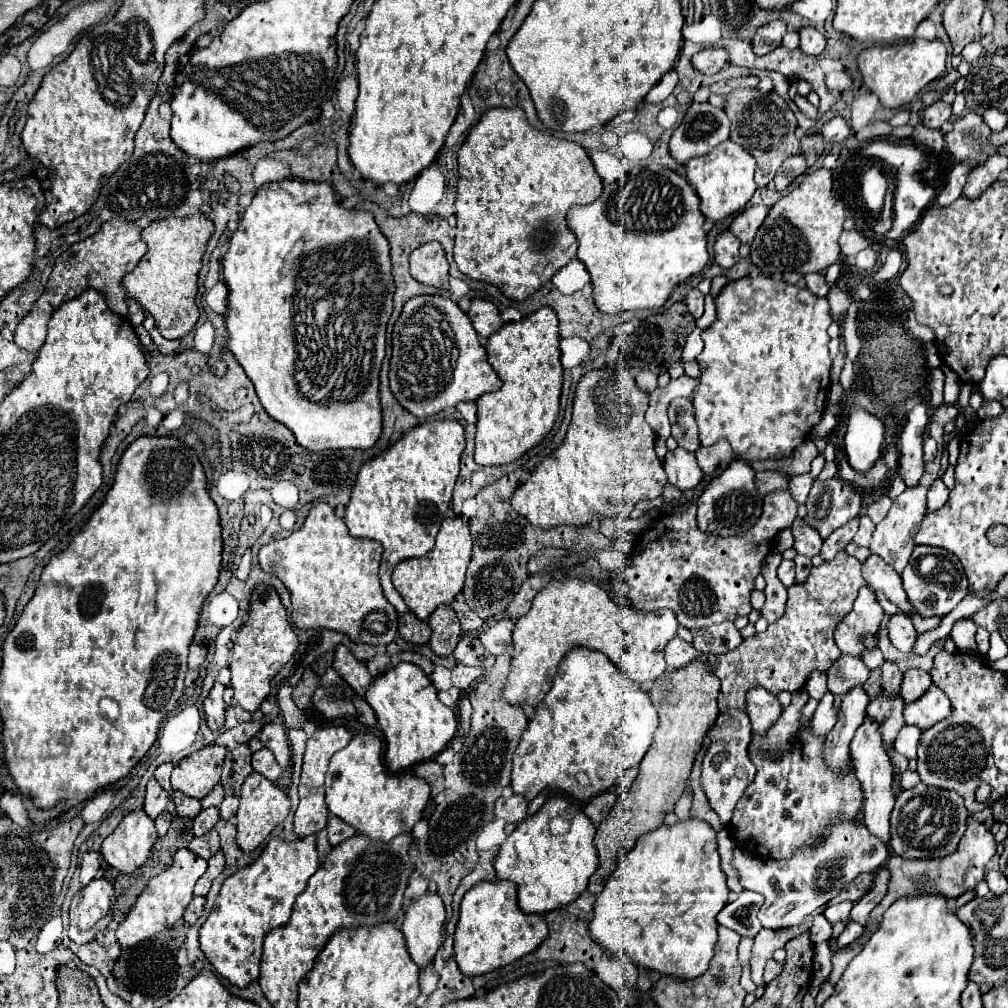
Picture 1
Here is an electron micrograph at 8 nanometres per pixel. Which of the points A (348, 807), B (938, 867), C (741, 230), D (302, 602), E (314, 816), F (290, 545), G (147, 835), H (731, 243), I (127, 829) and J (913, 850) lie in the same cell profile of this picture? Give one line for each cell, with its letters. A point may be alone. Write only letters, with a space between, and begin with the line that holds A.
A
B
C
D F
E
G I
H
J

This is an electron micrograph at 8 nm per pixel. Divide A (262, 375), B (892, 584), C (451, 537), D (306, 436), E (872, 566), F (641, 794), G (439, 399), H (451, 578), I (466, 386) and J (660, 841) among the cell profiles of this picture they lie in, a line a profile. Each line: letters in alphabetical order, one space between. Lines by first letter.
A D
B E
C H
F
G I
J

